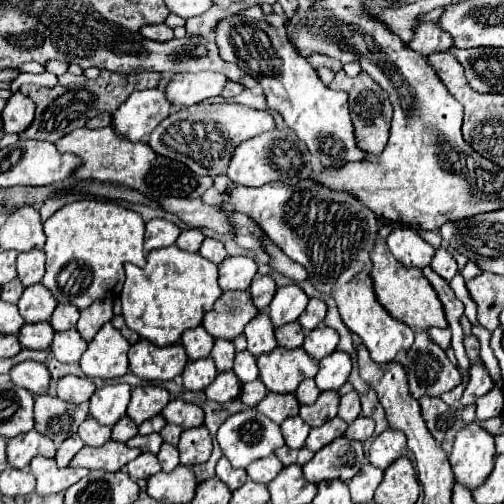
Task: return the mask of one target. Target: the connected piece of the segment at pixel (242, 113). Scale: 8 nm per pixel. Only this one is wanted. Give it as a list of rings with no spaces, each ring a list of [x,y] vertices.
[[[198,103],[194,107],[168,115],[164,123],[160,123],[148,135],[146,141],[158,155],[182,161],[198,175],[214,177],[226,171],[226,167],[230,165],[230,155],[234,155],[234,147],[238,147],[238,143],[244,143],[254,135],[272,131],[274,127],[274,117],[268,111],[236,103]]]

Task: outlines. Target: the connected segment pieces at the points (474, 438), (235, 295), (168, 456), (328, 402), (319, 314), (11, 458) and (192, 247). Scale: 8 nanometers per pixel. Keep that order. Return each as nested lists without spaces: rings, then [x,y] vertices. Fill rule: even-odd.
[[[478,421],[468,423],[462,431],[458,431],[454,449],[450,453],[454,479],[462,485],[468,485],[470,489],[478,487],[490,475],[494,455],[494,435],[482,429]]]
[[[224,291],[214,303],[214,309],[204,315],[202,327],[214,339],[228,339],[242,335],[244,327],[258,315],[250,291]]]
[[[164,443],[160,453],[158,453],[158,461],[162,465],[162,471],[172,471],[180,461],[178,461],[178,449],[174,445]]]
[[[324,391],[312,405],[302,405],[300,407],[300,417],[310,425],[310,427],[320,427],[328,419],[336,417],[340,403],[340,393],[338,391]]]
[[[310,299],[306,311],[298,317],[298,321],[306,331],[310,331],[322,323],[324,315],[326,315],[326,303],[322,299]]]
[[[28,431],[28,433],[20,433],[16,435],[14,439],[8,441],[8,447],[6,447],[6,453],[8,453],[8,463],[16,469],[24,469],[30,465],[30,461],[36,457],[36,455],[42,455],[42,457],[54,457],[56,453],[56,447],[50,439],[46,439],[44,435],[40,435],[38,431]]]
[[[186,229],[186,231],[182,231],[182,233],[180,233],[180,237],[178,237],[176,245],[178,245],[180,249],[184,249],[184,251],[198,253],[198,249],[200,249],[202,241],[204,241],[204,235],[200,233],[200,229]]]

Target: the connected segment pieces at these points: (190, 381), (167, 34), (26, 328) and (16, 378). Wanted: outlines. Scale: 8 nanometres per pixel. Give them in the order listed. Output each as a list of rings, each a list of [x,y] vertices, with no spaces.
[[[212,357],[188,361],[188,365],[184,367],[184,373],[182,373],[182,385],[188,391],[204,391],[216,379],[216,375],[218,375],[218,371],[214,367]]]
[[[162,23],[162,25],[140,27],[140,35],[144,35],[146,39],[152,39],[152,41],[170,41],[174,37],[174,31]]]
[[[48,321],[42,323],[24,323],[20,333],[18,333],[18,341],[22,347],[26,349],[48,349],[54,337],[54,329]]]
[[[22,361],[10,369],[10,379],[14,385],[28,389],[30,393],[46,393],[50,383],[50,371],[44,363],[36,361]]]

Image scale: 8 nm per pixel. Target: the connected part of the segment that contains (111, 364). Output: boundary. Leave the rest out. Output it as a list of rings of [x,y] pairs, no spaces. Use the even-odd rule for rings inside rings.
[[[106,323],[96,337],[88,343],[80,359],[80,367],[86,377],[100,377],[100,379],[116,379],[128,371],[128,341]]]

